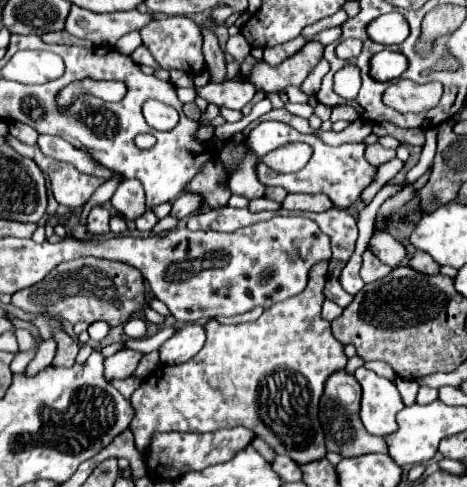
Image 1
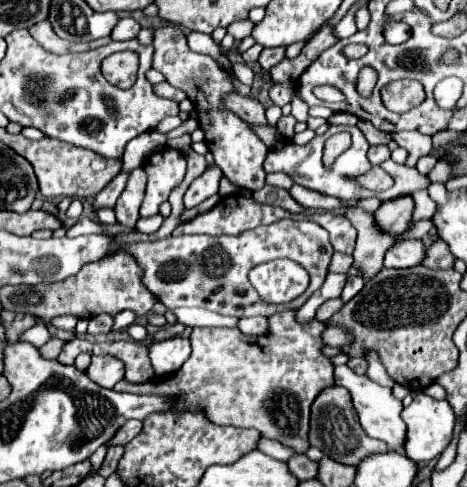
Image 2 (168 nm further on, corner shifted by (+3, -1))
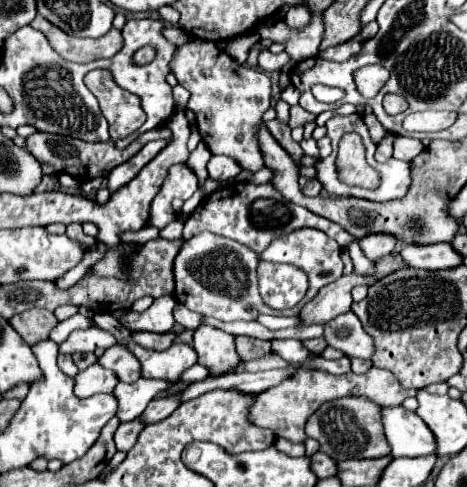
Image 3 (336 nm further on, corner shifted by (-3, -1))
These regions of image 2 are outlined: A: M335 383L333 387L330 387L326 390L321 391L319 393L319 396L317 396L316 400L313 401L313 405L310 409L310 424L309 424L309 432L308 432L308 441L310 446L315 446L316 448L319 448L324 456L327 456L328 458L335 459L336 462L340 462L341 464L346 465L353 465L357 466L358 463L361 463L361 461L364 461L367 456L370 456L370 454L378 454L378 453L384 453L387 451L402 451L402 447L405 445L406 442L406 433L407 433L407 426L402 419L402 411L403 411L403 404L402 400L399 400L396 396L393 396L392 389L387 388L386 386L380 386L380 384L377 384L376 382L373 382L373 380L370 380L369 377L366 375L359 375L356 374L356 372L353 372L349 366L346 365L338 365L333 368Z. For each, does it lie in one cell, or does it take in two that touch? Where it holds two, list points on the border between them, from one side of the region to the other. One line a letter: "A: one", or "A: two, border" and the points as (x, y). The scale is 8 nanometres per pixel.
A: two, border (335, 385), (341, 385), (350, 394), (362, 429), (371, 437), (381, 440), (388, 450)

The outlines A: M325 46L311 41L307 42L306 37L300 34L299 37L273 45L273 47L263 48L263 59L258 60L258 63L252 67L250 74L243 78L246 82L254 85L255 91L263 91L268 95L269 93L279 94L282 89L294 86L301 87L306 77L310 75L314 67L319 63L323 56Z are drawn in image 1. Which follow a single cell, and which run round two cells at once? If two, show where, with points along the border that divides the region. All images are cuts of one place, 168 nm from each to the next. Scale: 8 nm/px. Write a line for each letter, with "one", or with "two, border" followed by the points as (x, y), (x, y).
A: two, border (307, 42), (296, 52), (277, 64), (270, 64), (262, 60)

